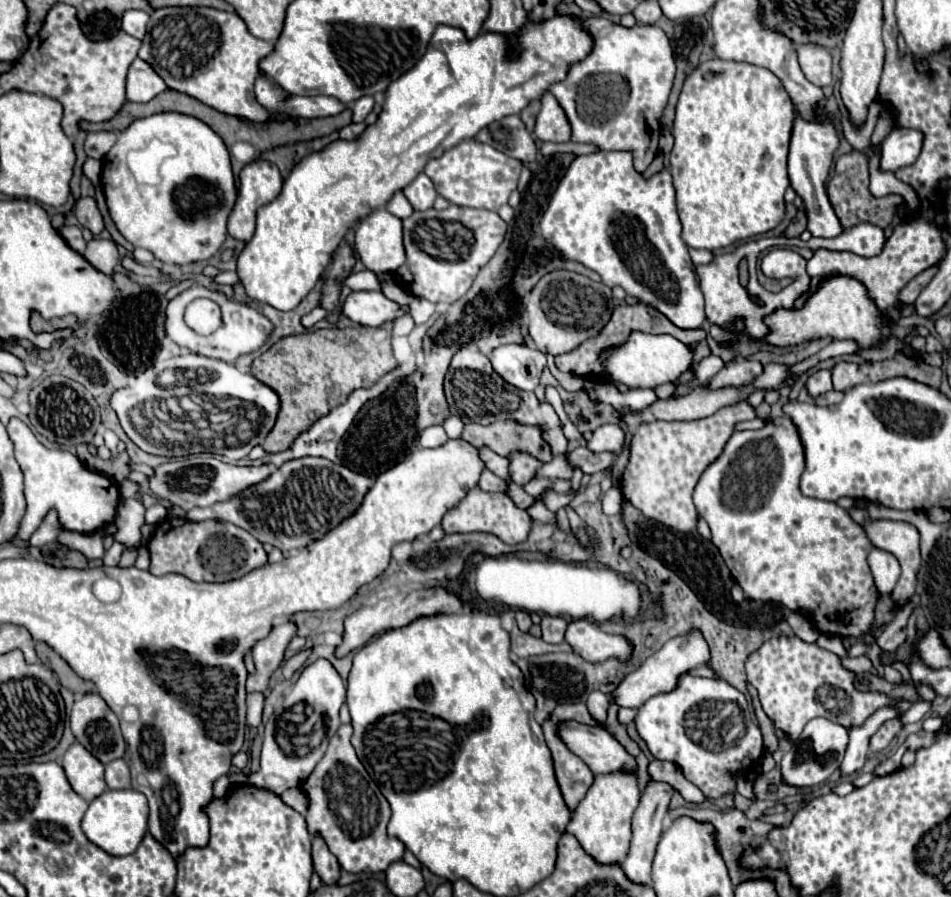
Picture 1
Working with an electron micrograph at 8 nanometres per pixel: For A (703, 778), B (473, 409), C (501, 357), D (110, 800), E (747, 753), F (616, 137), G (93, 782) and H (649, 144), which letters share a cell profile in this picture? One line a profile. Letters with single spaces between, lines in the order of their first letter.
A E
B
C
D
F H
G

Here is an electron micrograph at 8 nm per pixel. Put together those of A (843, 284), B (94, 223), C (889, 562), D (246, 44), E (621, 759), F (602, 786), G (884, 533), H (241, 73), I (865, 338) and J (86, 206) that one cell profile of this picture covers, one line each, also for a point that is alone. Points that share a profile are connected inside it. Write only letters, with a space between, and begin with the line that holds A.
A I
B J
C
D H
E
F
G

